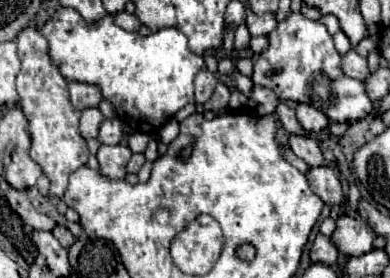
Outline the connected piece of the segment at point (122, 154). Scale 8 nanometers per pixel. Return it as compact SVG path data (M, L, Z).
M126 144L116 146L100 146L98 150L98 172L110 180L124 180L126 176L126 162L130 160L132 152Z

